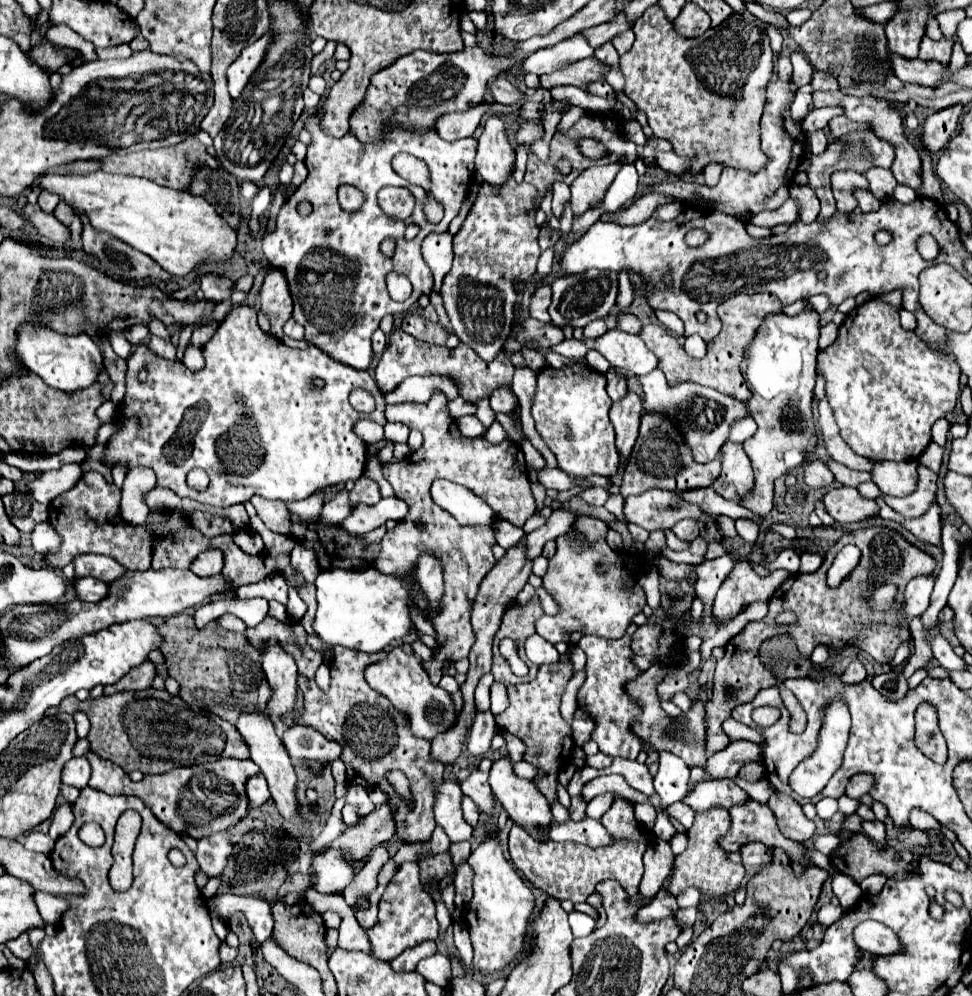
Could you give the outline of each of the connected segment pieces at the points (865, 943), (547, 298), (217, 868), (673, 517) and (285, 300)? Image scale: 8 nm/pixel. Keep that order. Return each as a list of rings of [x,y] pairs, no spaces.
[[[875,920],[861,922],[855,928],[855,942],[861,946],[861,950],[875,956],[891,956],[891,954],[903,952],[899,936],[891,928]]]
[[[537,288],[535,296],[531,298],[531,318],[539,322],[551,322],[551,316],[547,312],[551,304],[551,288]]]
[[[217,832],[209,838],[199,840],[199,848],[195,852],[201,870],[211,878],[219,876],[227,866],[229,858],[235,854],[229,832]]]
[[[647,490],[639,496],[627,496],[625,498],[625,520],[631,522],[631,524],[637,524],[645,530],[665,530],[665,528],[673,528],[675,522],[683,520],[683,518],[693,518],[697,524],[699,524],[699,530],[703,534],[703,538],[707,542],[713,542],[713,540],[721,540],[721,534],[717,532],[715,528],[715,520],[711,516],[707,516],[705,512],[701,512],[699,506],[695,504],[687,504],[679,498],[677,492],[667,492],[667,490]]]
[[[271,268],[265,276],[265,282],[259,290],[259,312],[263,312],[269,318],[271,330],[275,338],[283,340],[283,324],[291,318],[293,300],[287,292],[287,282],[283,280],[283,272],[277,268]]]

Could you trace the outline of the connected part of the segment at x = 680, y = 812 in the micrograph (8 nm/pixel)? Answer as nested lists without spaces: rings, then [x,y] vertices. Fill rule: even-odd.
[[[675,802],[673,806],[669,806],[667,812],[669,812],[669,816],[673,816],[675,820],[679,820],[687,830],[691,828],[691,824],[693,824],[693,820],[695,820],[695,814],[691,812],[691,808],[683,808],[681,802]]]

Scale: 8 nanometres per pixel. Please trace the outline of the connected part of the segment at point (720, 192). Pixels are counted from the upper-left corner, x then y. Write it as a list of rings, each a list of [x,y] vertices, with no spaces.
[[[775,80],[767,84],[767,104],[761,118],[761,150],[769,160],[764,168],[757,172],[743,168],[725,168],[715,188],[675,180],[675,182],[661,182],[653,186],[653,190],[671,194],[677,198],[677,202],[685,204],[693,200],[693,194],[701,194],[705,200],[713,200],[717,210],[727,214],[757,214],[763,210],[777,210],[789,198],[791,176],[797,172],[805,156],[805,134],[801,128],[801,120],[795,120],[791,116],[791,102],[795,98],[795,92],[797,86],[793,82]]]

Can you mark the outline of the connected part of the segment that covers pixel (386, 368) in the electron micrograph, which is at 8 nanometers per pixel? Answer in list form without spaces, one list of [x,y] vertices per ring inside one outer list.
[[[401,328],[393,330],[389,336],[387,348],[375,368],[375,382],[383,394],[395,390],[407,376],[425,376],[425,374],[445,374],[449,378],[455,378],[459,384],[459,394],[469,400],[477,402],[483,396],[491,396],[495,388],[511,384],[515,366],[511,360],[501,352],[493,362],[481,360],[471,348],[465,344],[459,344],[457,348],[449,350],[445,346],[433,346],[433,344],[419,344],[419,340],[411,340]]]

